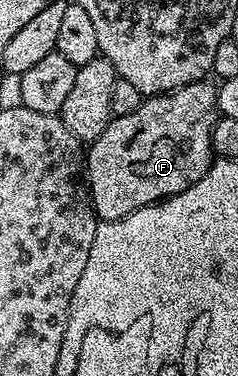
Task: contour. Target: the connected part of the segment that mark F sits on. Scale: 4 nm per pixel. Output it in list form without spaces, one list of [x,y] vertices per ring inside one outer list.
[[[212,80],[196,81],[172,92],[149,95],[131,115],[114,117],[87,149],[87,184],[93,209],[101,221],[114,221],[139,211],[139,207],[154,205],[166,197],[187,191],[203,175],[207,175],[215,160],[213,124],[217,122],[217,85]]]

